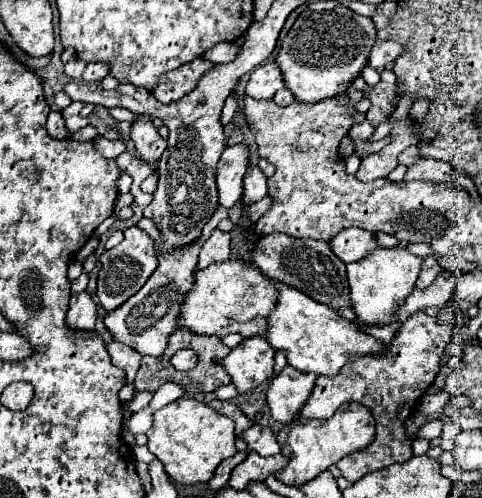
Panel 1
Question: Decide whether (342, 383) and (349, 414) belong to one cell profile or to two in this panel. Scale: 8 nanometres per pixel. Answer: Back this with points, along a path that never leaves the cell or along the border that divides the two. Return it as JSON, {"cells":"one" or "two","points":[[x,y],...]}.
{"cells":"two","points":[[298,416],[325,422],[326,419],[331,418],[346,403],[362,404],[372,412],[376,422],[376,438],[367,448],[345,456],[337,465]]}

